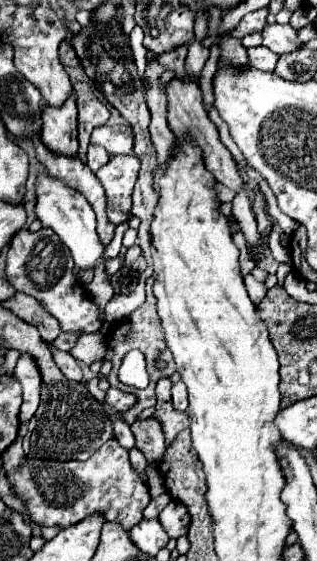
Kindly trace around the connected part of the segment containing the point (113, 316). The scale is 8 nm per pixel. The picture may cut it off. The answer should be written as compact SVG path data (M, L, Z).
M148 266L145 271L139 276L139 282L136 287L130 289L130 293L118 293L114 295L108 303L106 303L106 317L104 321L114 325L120 323L124 319L126 313L134 311L136 307L140 307L146 299L145 282L146 277L151 277L153 274L152 266Z

